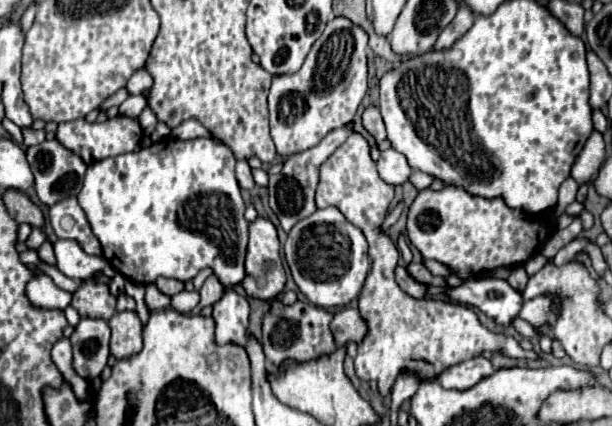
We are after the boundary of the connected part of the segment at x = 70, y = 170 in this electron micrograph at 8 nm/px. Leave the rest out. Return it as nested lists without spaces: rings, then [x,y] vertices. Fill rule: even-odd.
[[[45,140],[39,146],[29,146],[27,148],[27,162],[29,162],[31,172],[35,176],[37,196],[43,204],[53,206],[59,200],[79,194],[87,166],[81,162],[81,158],[77,158],[77,154],[73,154],[71,150],[65,150],[57,140]]]

